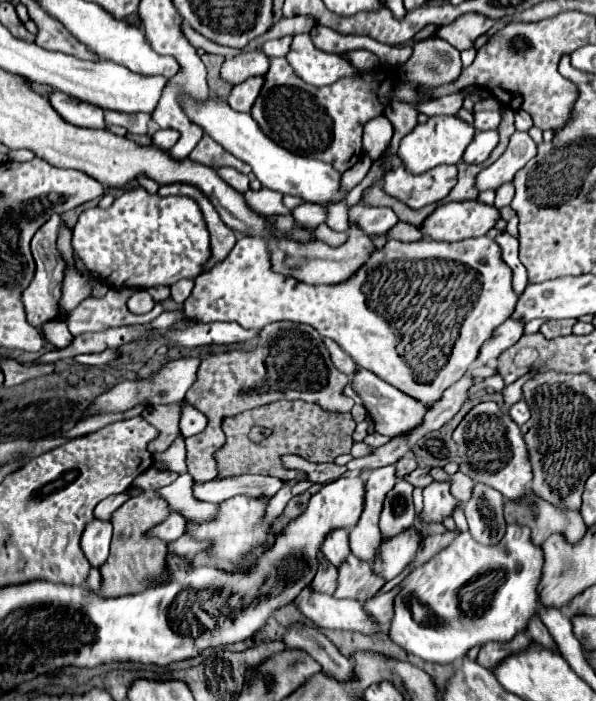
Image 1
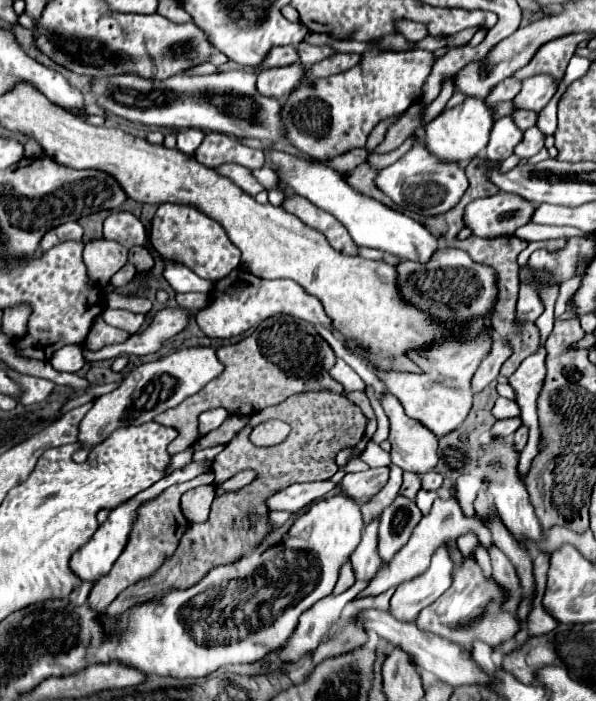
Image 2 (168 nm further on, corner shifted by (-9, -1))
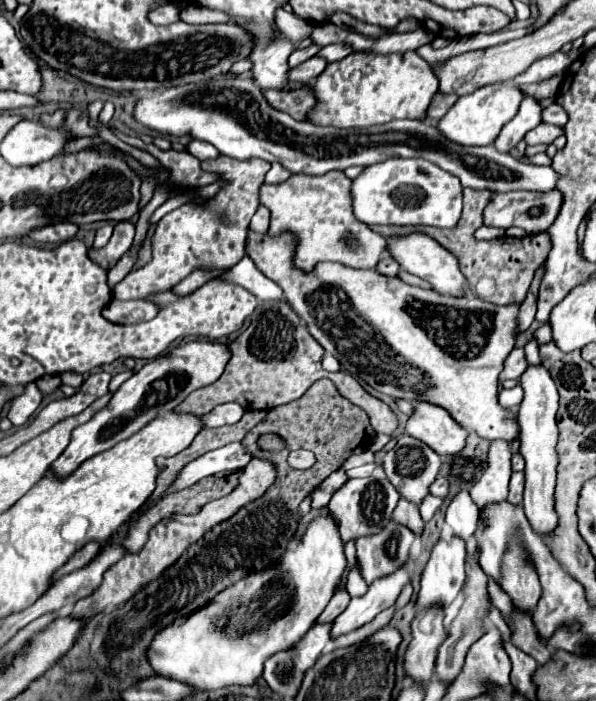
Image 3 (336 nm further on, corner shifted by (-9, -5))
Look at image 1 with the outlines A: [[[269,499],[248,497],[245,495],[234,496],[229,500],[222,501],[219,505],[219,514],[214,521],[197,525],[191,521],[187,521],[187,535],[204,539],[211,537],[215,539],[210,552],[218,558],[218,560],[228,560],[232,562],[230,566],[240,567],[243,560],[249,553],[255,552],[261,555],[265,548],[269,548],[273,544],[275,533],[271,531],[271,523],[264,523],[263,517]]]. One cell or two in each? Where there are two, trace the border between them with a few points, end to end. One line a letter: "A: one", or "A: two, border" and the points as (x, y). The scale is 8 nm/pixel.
A: one

